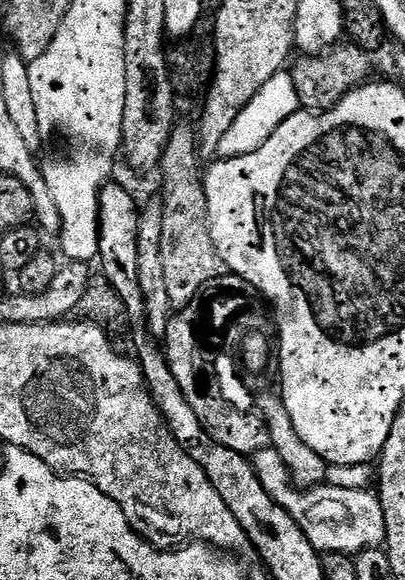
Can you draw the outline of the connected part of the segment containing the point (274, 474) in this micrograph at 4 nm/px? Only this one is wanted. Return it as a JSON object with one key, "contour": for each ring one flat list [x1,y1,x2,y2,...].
{"contour":[[271,445,254,452,252,456,254,472,260,477,260,485,289,513,296,525,308,537,308,541,319,553,339,551,345,555,357,555,370,547,382,547,386,542,386,522,382,500,370,489,340,489,329,485,317,488,318,503,314,500,315,492,310,489,299,489,290,478,290,471,285,467,280,454]]}

